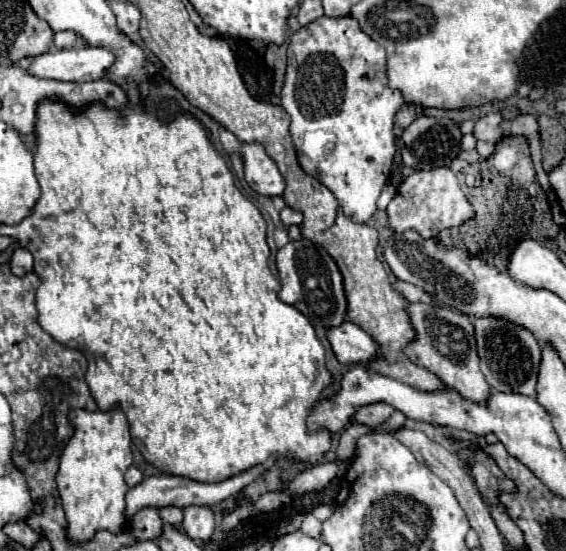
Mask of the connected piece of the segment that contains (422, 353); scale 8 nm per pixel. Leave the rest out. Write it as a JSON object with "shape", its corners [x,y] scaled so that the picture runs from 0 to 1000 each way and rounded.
{"shape":[[[723,550],[716,564],[723,568],[733,615],[712,633],[712,641],[737,662],[754,666],[790,702],[811,710],[822,724],[839,728],[839,731],[857,731],[857,724],[867,717],[867,702],[860,699],[857,681],[846,670],[839,597],[836,597],[832,579],[790,557],[772,557],[772,554],[754,554],[754,550]]]}

